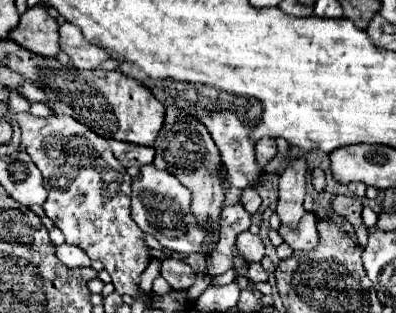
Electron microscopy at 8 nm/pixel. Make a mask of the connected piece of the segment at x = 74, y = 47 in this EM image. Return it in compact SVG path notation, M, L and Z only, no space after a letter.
M63 23L61 29L61 49L71 57L71 65L77 69L97 69L107 55L103 55L103 49L87 43L83 35L79 33L79 27L71 23Z

